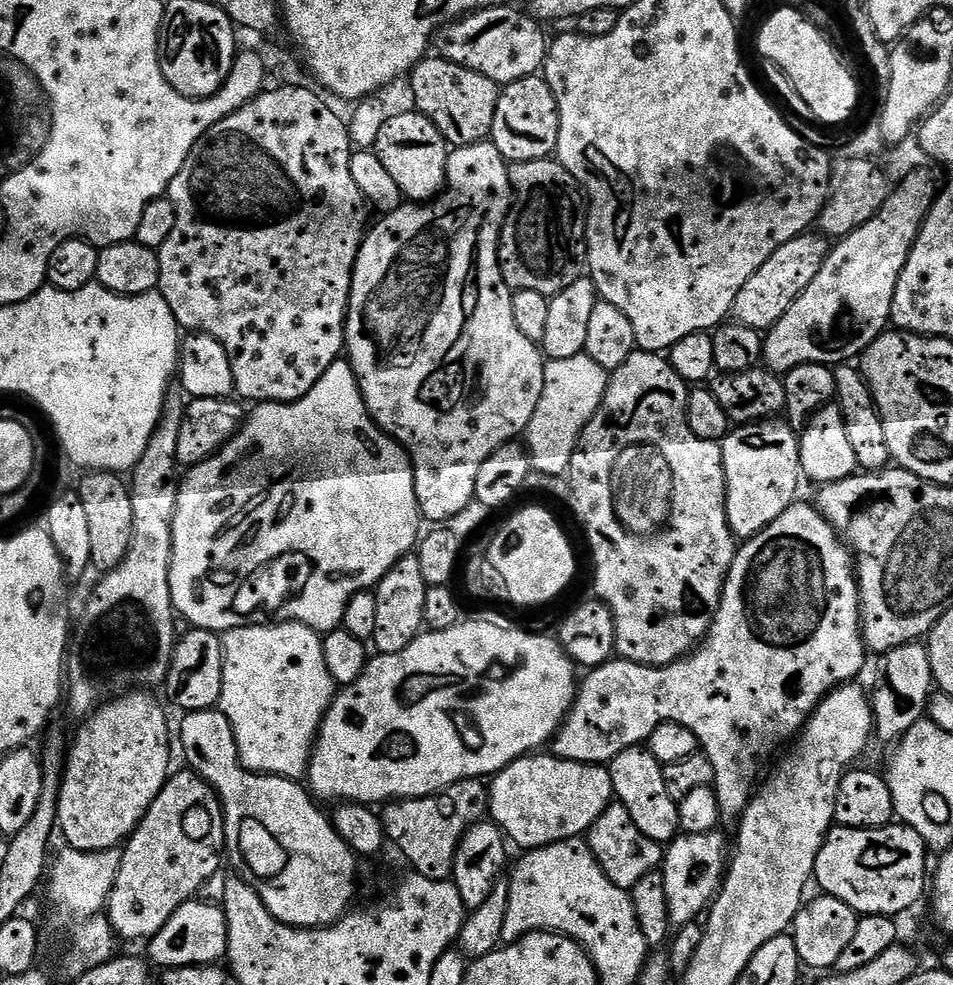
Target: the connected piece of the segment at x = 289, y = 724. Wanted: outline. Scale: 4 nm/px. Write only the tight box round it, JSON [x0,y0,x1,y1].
[218,622,334,781]

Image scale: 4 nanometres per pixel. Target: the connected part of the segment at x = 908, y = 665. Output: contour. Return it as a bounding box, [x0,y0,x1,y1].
[871,643,934,746]

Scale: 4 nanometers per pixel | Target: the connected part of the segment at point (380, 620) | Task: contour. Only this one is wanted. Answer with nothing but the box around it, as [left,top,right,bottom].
[371,554,429,656]

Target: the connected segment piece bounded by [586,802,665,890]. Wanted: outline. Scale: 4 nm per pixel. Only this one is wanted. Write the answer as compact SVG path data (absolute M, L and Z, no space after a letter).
M618 802L609 804L598 822L594 822L592 829L587 832L586 839L604 873L616 886L625 890L632 889L638 878L657 871L664 862L665 849L658 842L646 838L646 834L642 834L642 830L634 826L634 818L626 814L626 806Z

